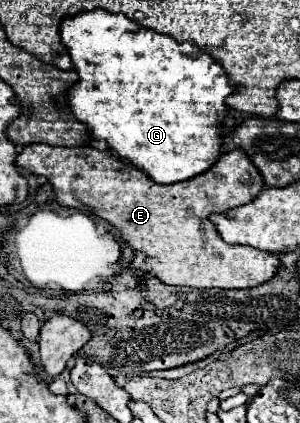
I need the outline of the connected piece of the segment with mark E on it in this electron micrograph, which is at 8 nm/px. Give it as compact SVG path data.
M34 143L34 145L26 145L18 153L16 167L28 173L34 173L34 175L44 175L52 183L52 191L60 205L72 207L72 209L78 209L90 215L98 215L110 221L120 231L122 241L128 243L134 251L132 267L152 273L162 283L188 285L188 287L198 287L198 289L210 289L210 287L246 289L246 287L254 287L254 285L260 285L272 279L272 275L276 273L276 265L280 265L278 255L272 255L272 253L248 247L248 245L224 243L220 233L208 219L210 213L220 213L220 211L228 211L238 205L246 205L248 201L252 201L252 197L256 197L260 189L264 189L264 181L246 153L242 153L240 149L226 151L218 157L218 161L208 171L188 181L170 183L170 185L160 185L152 181L144 171L136 167L116 169L112 167L114 157L108 157L106 153L108 151L98 151L88 145L52 147L44 143Z

